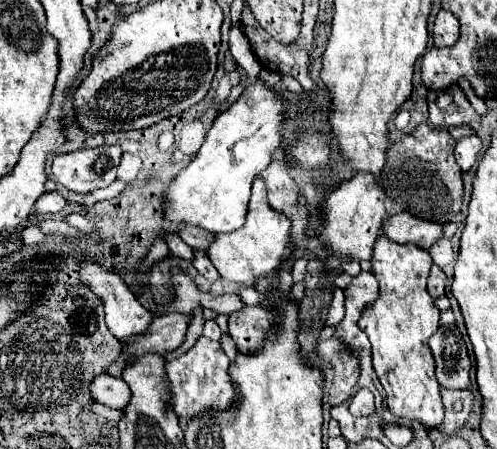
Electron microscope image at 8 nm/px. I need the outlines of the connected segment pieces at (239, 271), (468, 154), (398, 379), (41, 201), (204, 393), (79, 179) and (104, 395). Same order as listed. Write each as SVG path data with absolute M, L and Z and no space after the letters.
M257 177L253 181L253 197L249 201L245 225L233 233L213 235L213 243L209 245L207 255L223 279L235 283L251 283L255 277L265 277L279 269L279 265L285 261L289 253L289 237L291 221L269 207L265 197L265 181Z
M473 133L457 141L455 145L455 159L463 171L469 171L481 151L481 139Z
M379 237L373 249L373 273L379 279L379 297L377 301L363 313L359 327L367 333L373 347L373 369L387 391L387 407L395 417L409 417L411 421L419 421L427 431L433 431L443 421L443 401L441 387L435 377L435 361L429 349L429 337L439 329L439 309L433 303L433 297L427 293L427 275L431 269L431 257L425 249L417 245L397 245L387 237Z
M57 191L43 193L43 195L37 199L35 209L37 209L37 213L41 213L41 215L49 215L51 211L61 211L61 209L65 207L65 203L61 203L61 201L65 201L65 199L63 199L61 193L57 193Z
M199 337L197 343L187 351L187 355L179 357L165 365L167 379L169 379L169 407L177 413L179 421L185 425L197 413L205 411L225 411L233 405L237 393L227 373L229 357L225 355L219 341L211 341L207 337Z
M97 147L55 155L51 171L57 183L75 193L91 193L115 181L121 147Z
M107 373L97 375L91 381L89 389L91 389L91 397L97 403L111 407L111 409L125 409L125 405L129 403L129 397L131 397L129 385L121 377L113 377Z

